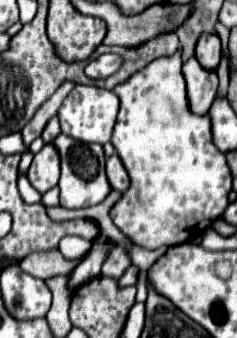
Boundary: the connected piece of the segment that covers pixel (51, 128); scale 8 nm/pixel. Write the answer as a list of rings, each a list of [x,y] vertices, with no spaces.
[[[53,116],[53,118],[47,122],[47,128],[43,130],[41,138],[43,138],[43,142],[47,144],[47,142],[51,142],[59,132],[61,132],[61,128],[59,128],[59,118],[57,118],[57,116]]]

